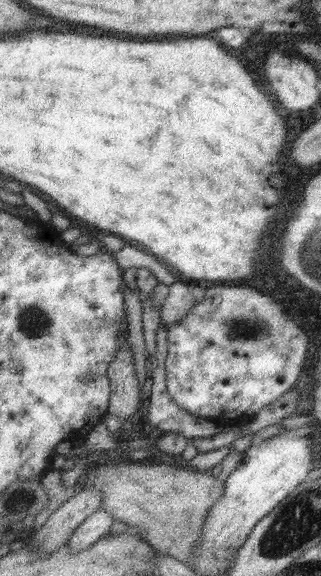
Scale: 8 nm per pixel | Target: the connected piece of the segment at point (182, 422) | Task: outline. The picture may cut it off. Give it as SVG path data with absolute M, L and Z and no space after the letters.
M162 321L159 322L158 328L155 335L155 352L152 354L151 360L149 360L150 365L150 378L149 378L149 397L148 397L148 410L145 417L145 423L147 423L153 430L162 430L163 432L175 432L179 435L183 435L186 439L191 437L210 437L214 434L219 434L221 428L211 422L211 420L206 420L205 418L198 418L197 416L192 416L188 412L184 412L179 409L171 396L167 394L165 390L165 370L164 370L164 359L166 357L167 350L167 334L166 329Z

